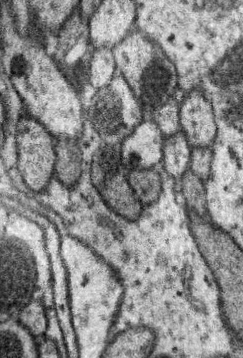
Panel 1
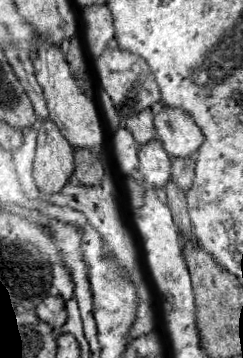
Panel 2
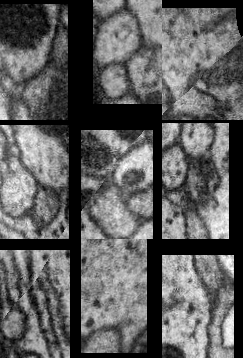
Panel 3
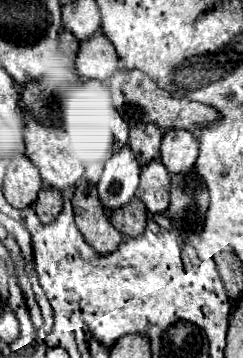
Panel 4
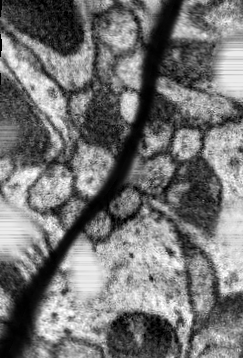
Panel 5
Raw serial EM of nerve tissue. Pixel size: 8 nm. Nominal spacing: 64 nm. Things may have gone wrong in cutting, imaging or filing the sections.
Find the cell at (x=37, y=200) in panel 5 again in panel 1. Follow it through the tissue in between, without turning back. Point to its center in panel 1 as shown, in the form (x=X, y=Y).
(x=37, y=163)

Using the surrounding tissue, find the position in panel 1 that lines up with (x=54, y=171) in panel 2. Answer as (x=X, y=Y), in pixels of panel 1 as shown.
(x=38, y=174)

